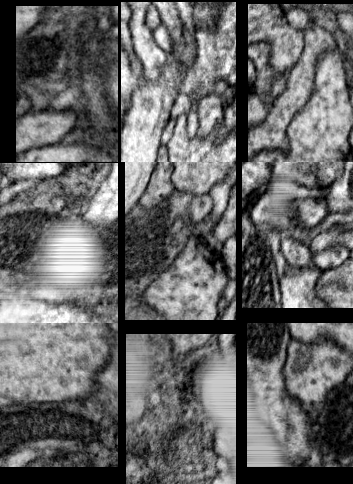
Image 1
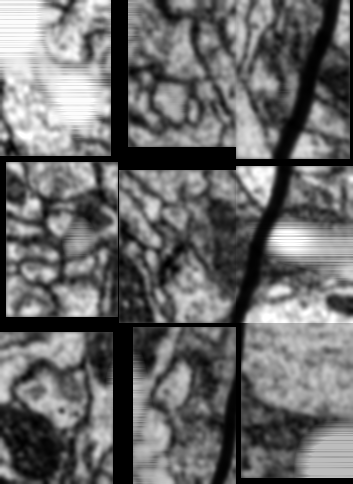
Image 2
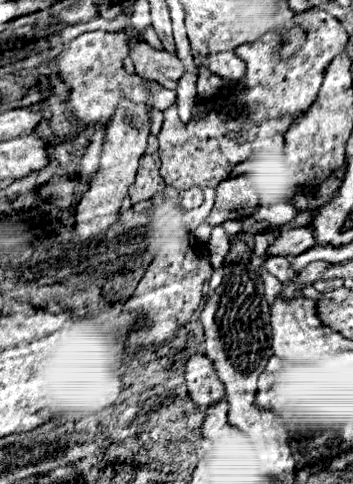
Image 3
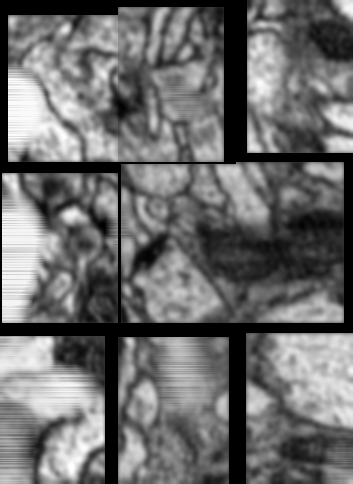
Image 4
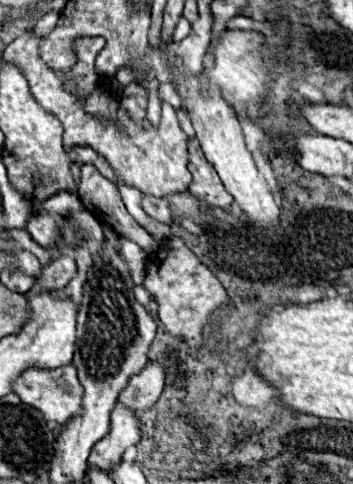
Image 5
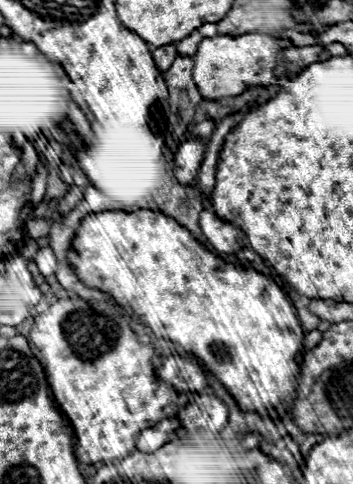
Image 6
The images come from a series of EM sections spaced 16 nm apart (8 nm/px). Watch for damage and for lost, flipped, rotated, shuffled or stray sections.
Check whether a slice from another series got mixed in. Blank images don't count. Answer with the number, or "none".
6

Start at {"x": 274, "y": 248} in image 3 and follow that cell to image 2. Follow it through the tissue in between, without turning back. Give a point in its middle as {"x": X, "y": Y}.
{"x": 58, "y": 225}

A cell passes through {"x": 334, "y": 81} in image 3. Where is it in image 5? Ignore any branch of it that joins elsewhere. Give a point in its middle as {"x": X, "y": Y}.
{"x": 37, "y": 166}

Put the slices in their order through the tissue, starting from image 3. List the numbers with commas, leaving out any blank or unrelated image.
3, 4, 5, 1, 2

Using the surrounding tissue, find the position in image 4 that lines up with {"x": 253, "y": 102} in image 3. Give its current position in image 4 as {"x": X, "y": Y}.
{"x": 107, "y": 113}

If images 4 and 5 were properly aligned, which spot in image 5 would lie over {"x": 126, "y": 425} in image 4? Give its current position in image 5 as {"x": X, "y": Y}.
{"x": 117, "y": 412}

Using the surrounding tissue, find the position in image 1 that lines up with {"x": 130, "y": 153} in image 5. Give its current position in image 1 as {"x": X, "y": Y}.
{"x": 213, "y": 158}

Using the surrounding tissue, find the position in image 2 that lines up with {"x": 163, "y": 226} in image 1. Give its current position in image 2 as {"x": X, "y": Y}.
{"x": 218, "y": 231}

